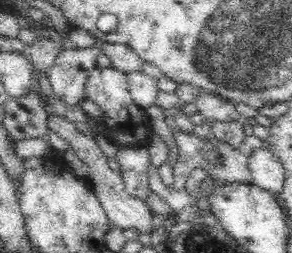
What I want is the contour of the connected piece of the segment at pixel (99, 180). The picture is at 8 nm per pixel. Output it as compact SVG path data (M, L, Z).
M51 114L47 123L49 124L49 129L51 131L55 131L61 138L73 144L77 157L89 167L86 181L88 182L91 191L93 191L98 198L102 209L106 212L109 222L115 223L123 230L135 229L135 231L139 231L141 234L152 234L153 225L151 225L151 222L154 212L148 206L146 201L141 200L139 197L134 197L127 191L124 187L122 177L119 173L113 171L113 169L109 167L107 155L104 154L98 146L99 140L95 140L93 137L83 134L83 132L75 128L73 123L57 114Z

